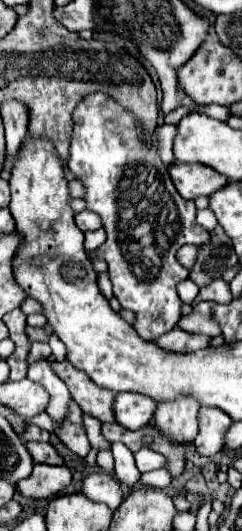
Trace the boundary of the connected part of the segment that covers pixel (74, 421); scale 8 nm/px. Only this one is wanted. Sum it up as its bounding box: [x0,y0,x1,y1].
[53,401,91,457]

